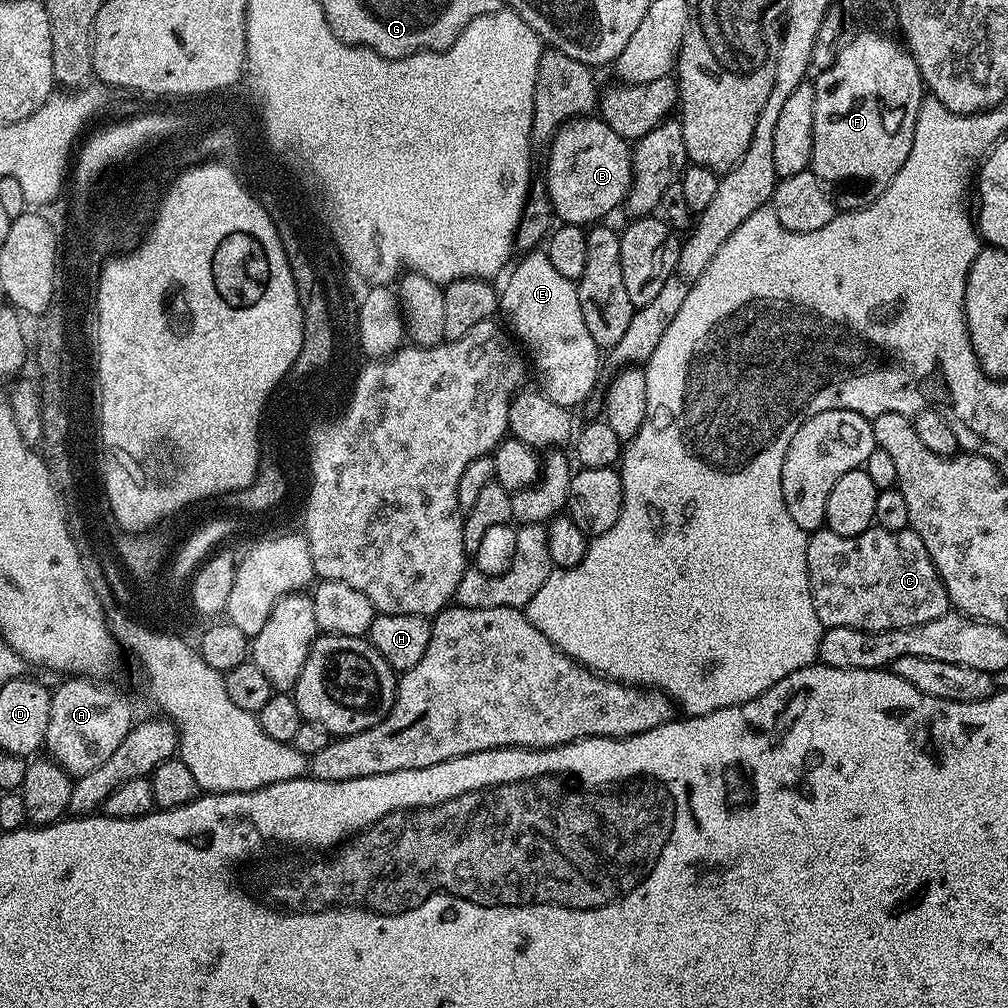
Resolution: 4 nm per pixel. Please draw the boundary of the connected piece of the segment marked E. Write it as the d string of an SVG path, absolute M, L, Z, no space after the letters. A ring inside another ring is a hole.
M533 250L529 251L527 254L521 255L521 260L515 261L514 267L507 273L508 281L505 282L504 288L499 289L498 292L498 312L502 317L505 316L508 319L507 327L510 329L511 335L515 337L517 341L526 349L528 347L527 355L531 357L533 356L533 360L530 360L530 364L536 367L536 372L540 375L540 384L539 387L542 389L545 396L550 398L550 402L558 402L558 406L562 406L563 408L567 408L569 410L576 410L576 407L579 406L580 403L583 402L584 399L587 398L588 395L591 394L592 391L596 388L596 379L600 376L600 356L602 356L602 349L597 346L594 342L594 338L590 338L590 329L586 327L586 322L582 318L582 305L578 302L578 290L576 289L576 284L570 278L562 278L562 274L558 274L557 268L550 263L550 258L548 257L547 251L544 250Z

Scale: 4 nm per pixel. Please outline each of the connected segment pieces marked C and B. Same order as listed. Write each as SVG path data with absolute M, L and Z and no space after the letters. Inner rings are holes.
M873 526L857 536L839 536L827 530L811 533L806 550L806 566L814 610L825 629L846 626L867 632L885 632L895 628L909 628L937 620L950 608L938 570L930 554L926 554L922 538L918 538L911 527L891 532Z
M589 114L578 116L575 120L569 120L556 132L551 142L547 145L548 161L544 164L544 177L542 183L552 206L555 219L560 224L578 224L592 226L603 221L617 207L623 205L628 197L628 191L632 185L632 148L629 141L624 140L599 115Z

